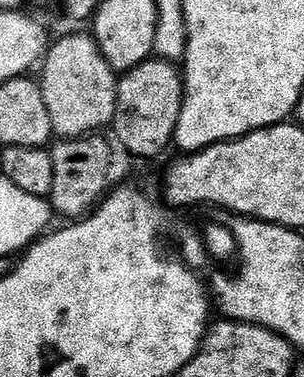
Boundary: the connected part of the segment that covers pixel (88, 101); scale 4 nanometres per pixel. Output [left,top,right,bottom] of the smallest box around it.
[39,32,117,140]

